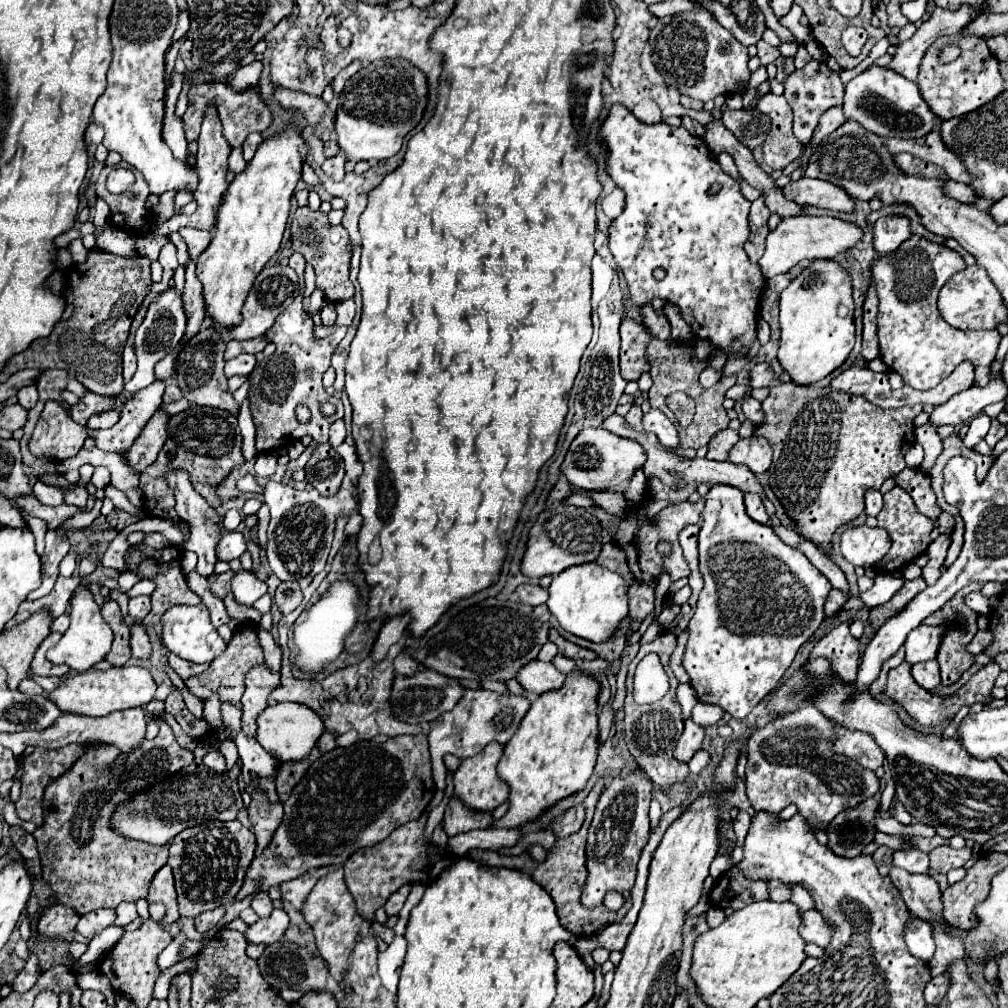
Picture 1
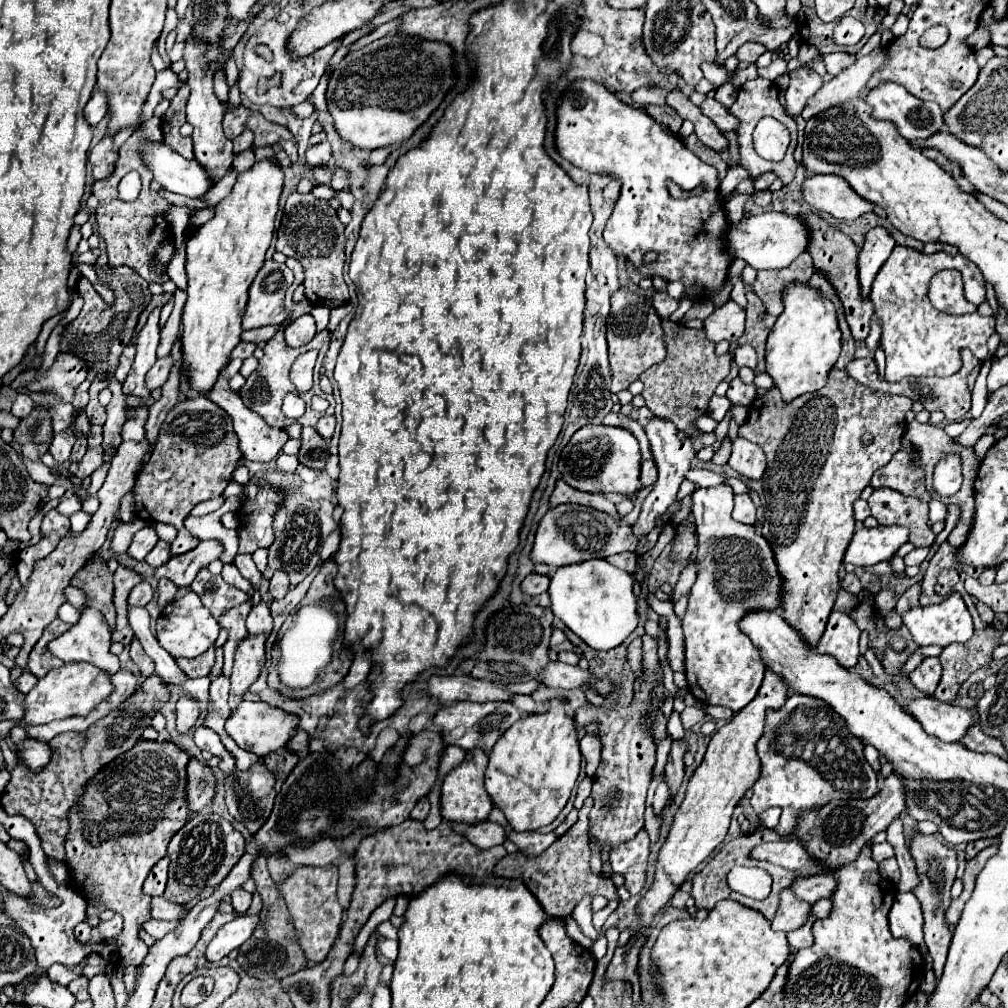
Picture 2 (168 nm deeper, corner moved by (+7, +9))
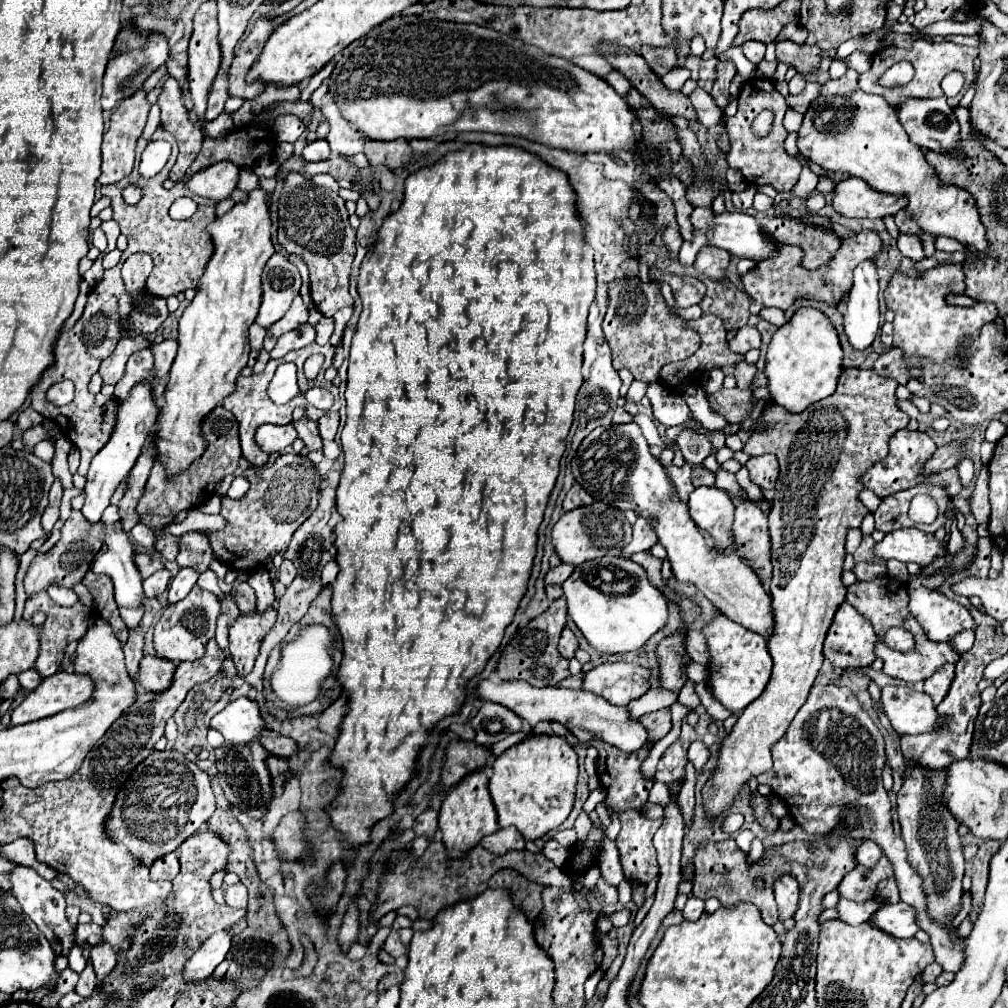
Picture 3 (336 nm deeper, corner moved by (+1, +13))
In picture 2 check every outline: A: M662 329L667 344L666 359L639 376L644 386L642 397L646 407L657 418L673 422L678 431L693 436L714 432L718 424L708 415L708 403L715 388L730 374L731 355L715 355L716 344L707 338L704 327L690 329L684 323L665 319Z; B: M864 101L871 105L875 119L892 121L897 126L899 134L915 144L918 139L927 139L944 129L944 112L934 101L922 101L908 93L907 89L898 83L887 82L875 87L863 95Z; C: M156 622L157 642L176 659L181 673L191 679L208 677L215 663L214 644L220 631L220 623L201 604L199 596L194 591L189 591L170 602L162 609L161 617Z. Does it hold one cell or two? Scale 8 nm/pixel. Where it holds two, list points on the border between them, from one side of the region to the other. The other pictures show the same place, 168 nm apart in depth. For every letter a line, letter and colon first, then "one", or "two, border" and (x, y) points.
A: two, border (707, 414), (701, 414), (692, 423), (700, 432)
B: one
C: two, border (213, 645), (211, 644), (197, 656), (190, 658), (179, 657), (176, 660)

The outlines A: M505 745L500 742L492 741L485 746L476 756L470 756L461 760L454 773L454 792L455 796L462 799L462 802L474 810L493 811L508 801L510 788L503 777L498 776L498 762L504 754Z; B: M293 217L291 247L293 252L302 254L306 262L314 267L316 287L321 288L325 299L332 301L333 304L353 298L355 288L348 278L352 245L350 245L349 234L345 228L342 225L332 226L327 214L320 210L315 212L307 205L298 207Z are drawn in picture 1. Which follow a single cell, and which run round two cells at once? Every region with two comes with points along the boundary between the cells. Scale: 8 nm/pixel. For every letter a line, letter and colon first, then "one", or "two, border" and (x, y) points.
A: one
B: one

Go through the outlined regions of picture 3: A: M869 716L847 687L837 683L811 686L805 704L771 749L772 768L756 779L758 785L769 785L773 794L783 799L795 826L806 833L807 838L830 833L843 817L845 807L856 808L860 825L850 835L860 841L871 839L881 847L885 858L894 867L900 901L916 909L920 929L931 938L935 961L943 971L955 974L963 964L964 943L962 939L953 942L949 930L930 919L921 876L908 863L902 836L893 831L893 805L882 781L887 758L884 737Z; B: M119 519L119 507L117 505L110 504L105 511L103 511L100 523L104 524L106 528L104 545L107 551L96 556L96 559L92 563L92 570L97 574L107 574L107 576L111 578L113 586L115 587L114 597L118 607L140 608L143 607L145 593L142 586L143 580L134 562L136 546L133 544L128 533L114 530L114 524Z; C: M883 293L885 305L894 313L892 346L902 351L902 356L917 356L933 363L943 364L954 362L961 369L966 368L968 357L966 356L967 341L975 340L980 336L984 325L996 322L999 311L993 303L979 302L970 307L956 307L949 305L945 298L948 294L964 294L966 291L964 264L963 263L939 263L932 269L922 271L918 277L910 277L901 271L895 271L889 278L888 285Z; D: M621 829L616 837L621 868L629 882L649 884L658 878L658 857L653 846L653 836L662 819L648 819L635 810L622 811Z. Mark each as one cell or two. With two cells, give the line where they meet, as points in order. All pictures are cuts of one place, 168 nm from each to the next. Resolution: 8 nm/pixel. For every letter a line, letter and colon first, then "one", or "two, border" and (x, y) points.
A: one
B: one
C: one
D: one

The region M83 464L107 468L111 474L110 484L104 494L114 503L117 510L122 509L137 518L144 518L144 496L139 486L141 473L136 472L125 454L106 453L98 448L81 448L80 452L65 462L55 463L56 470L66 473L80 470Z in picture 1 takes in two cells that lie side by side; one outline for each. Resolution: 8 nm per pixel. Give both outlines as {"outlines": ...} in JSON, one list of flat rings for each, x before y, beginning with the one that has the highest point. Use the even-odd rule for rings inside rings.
{"outlines":[[[81,448,80,452,65,462,55,463,56,470,66,473,80,470,83,464,107,468,111,474,110,484,127,496,132,506,143,509,144,496,139,486,141,473,136,472,125,454,106,453,98,448]],[[106,485,104,494,106,494,106,498,110,498,110,500,114,503,114,506,117,507,117,510,125,510,132,515,136,515,136,517,139,519,146,516,141,509,132,506,132,504,130,504,130,501,128,501,127,496,125,496,124,493,120,492,120,490,118,490,113,485]]]}

